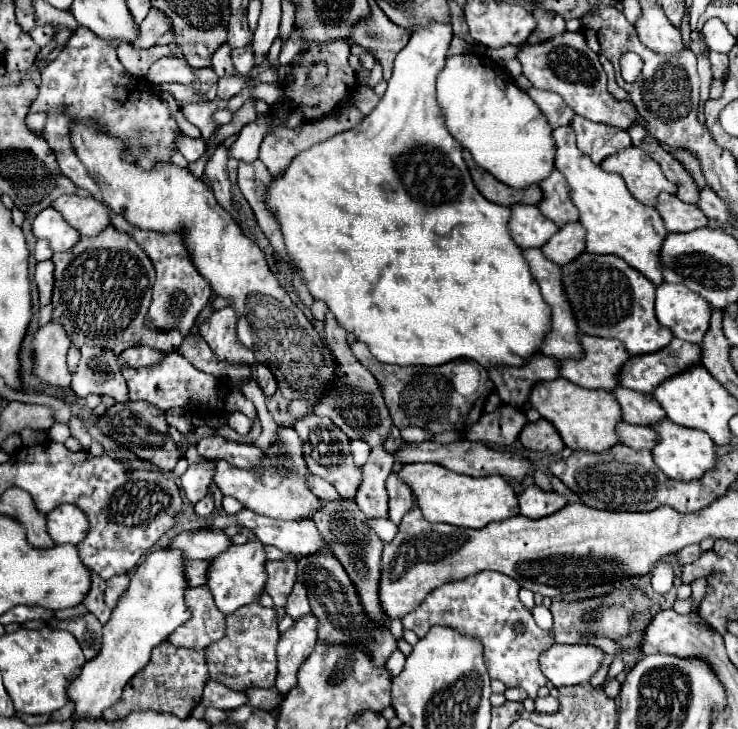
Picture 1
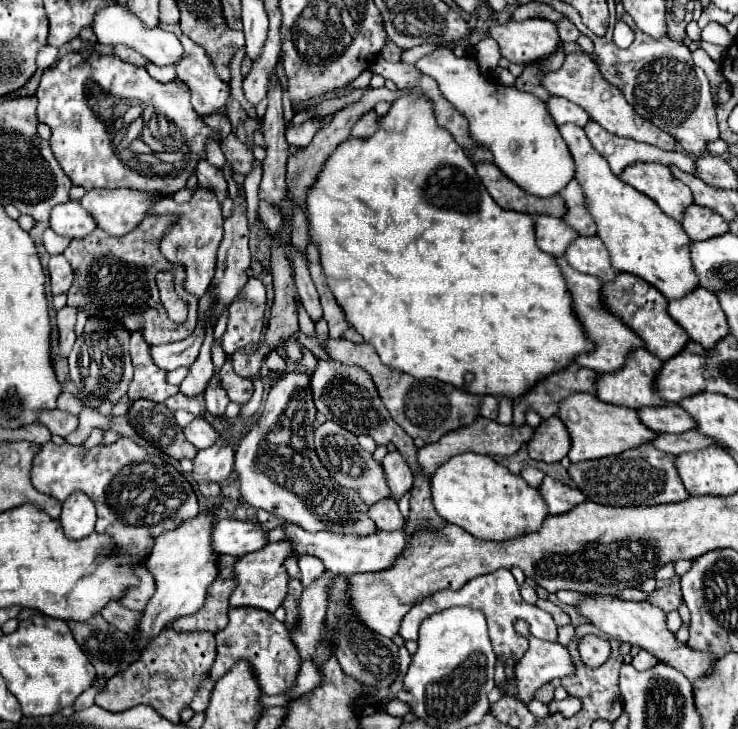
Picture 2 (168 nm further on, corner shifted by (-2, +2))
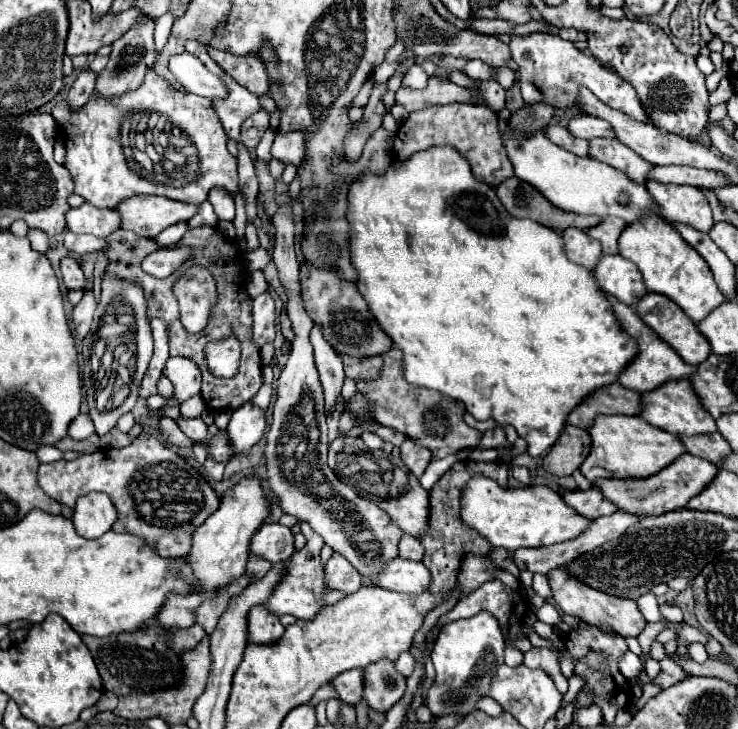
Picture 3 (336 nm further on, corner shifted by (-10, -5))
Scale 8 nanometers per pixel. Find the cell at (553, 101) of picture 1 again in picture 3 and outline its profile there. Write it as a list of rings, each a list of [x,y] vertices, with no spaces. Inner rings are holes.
[[[577,113],[575,117],[569,119],[567,129],[581,139],[595,139],[595,137],[615,137],[615,133],[611,131],[611,125],[607,121],[601,121],[597,117],[585,115],[585,113]]]

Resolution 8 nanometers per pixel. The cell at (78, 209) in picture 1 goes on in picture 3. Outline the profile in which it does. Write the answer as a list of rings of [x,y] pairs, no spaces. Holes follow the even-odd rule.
[[[135,195],[123,199],[115,211],[121,217],[121,229],[133,231],[139,237],[155,237],[173,223],[189,221],[197,213],[197,205],[173,201],[167,197]]]

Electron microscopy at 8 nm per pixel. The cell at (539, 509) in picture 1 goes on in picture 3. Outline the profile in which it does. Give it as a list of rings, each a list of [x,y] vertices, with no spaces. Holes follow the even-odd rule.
[[[595,487],[587,489],[587,491],[581,491],[581,489],[563,491],[561,497],[569,507],[573,507],[579,515],[583,515],[589,521],[595,521],[597,517],[611,515],[617,511],[617,507],[613,503],[609,503],[607,499],[603,499],[599,489],[595,489]]]

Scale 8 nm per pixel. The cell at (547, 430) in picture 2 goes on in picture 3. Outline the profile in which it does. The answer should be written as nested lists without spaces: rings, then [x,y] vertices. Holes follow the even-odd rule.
[[[567,425],[555,445],[543,457],[543,467],[547,473],[565,477],[571,475],[585,461],[587,451],[591,449],[591,439],[585,429]]]

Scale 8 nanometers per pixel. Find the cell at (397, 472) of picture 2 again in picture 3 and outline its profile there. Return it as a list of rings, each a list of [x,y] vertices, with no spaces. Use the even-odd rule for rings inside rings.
[[[405,439],[405,443],[401,445],[401,461],[419,479],[431,461],[431,453],[425,451],[425,447],[411,443],[411,439]]]

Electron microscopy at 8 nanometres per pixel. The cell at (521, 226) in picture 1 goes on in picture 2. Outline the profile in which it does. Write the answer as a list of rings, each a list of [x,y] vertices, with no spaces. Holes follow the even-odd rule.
[[[535,216],[535,230],[537,230],[537,246],[551,254],[551,256],[563,256],[567,246],[579,236],[563,218],[553,216]]]

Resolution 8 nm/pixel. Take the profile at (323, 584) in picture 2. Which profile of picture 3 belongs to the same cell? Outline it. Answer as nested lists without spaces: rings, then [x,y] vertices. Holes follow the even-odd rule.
[[[335,553],[325,565],[325,585],[351,595],[361,587],[361,575],[343,555]]]

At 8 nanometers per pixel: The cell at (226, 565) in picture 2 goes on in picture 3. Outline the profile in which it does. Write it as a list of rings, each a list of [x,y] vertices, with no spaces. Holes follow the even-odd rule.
[[[249,555],[245,575],[249,575],[251,581],[259,581],[269,569],[271,569],[271,563],[267,563],[265,559],[259,559],[257,555]]]

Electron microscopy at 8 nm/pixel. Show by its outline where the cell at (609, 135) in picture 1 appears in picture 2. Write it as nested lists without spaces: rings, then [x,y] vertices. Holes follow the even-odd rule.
[[[597,122],[585,126],[585,134],[591,140],[593,148],[609,162],[615,176],[619,176],[627,166],[635,162],[659,162],[663,166],[677,166],[689,174],[695,172],[695,160],[683,152],[663,152],[651,144],[641,144],[629,138],[619,138]]]

